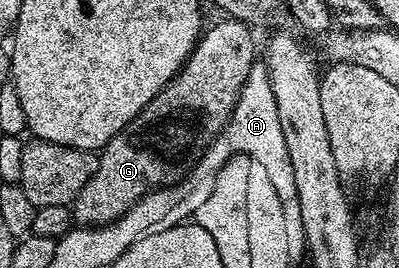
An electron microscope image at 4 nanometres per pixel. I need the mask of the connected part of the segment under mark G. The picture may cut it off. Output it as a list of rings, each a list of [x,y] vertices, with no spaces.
[[[228,17],[222,20],[210,31],[209,28],[202,30],[189,60],[177,72],[176,79],[167,84],[118,135],[111,137],[106,147],[100,148],[97,157],[99,169],[95,169],[95,177],[91,177],[91,181],[87,181],[87,185],[83,185],[83,189],[79,189],[73,198],[71,210],[74,224],[106,227],[108,223],[113,223],[128,213],[145,194],[160,187],[172,187],[188,176],[205,150],[215,142],[217,135],[227,125],[240,97],[241,87],[254,67],[253,54],[259,51],[259,47],[253,44],[250,24]]]

